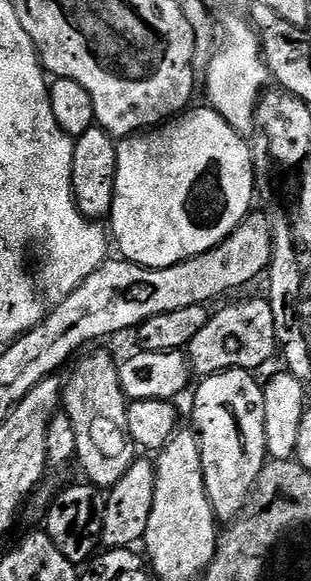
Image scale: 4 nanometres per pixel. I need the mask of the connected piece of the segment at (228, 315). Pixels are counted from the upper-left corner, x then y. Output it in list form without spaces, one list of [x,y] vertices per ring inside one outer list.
[[[265,297],[254,298],[251,302],[234,302],[223,310],[214,310],[208,324],[192,336],[188,347],[188,361],[195,375],[219,374],[225,370],[258,369],[275,353],[279,353],[276,320]]]

